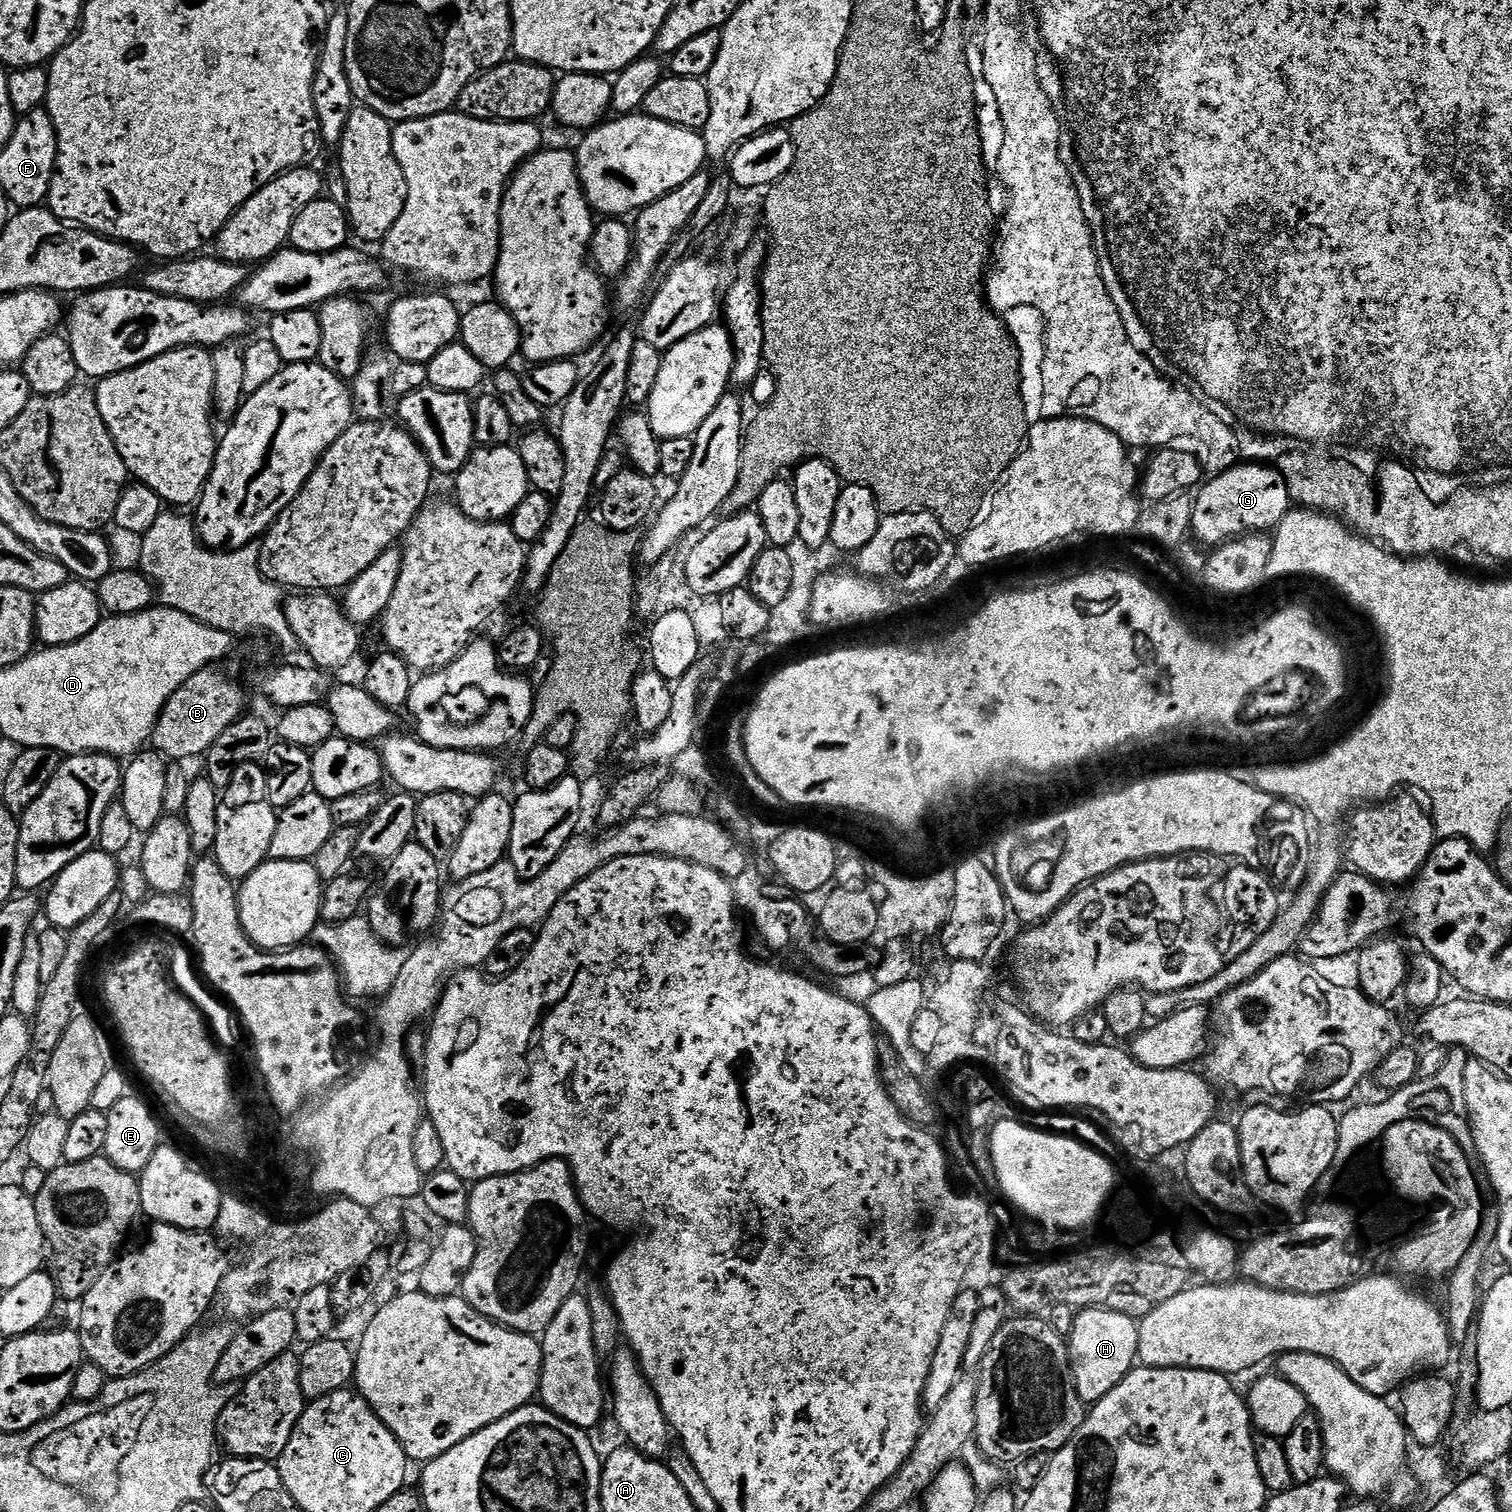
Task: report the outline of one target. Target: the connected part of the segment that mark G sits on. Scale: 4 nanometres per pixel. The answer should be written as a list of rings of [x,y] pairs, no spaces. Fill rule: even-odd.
[[[1240,462],[1237,468],[1230,467],[1217,471],[1217,476],[1212,481],[1209,479],[1194,496],[1191,535],[1197,543],[1208,548],[1224,544],[1246,532],[1275,529],[1290,510],[1288,487],[1284,476],[1275,467],[1259,462]]]

